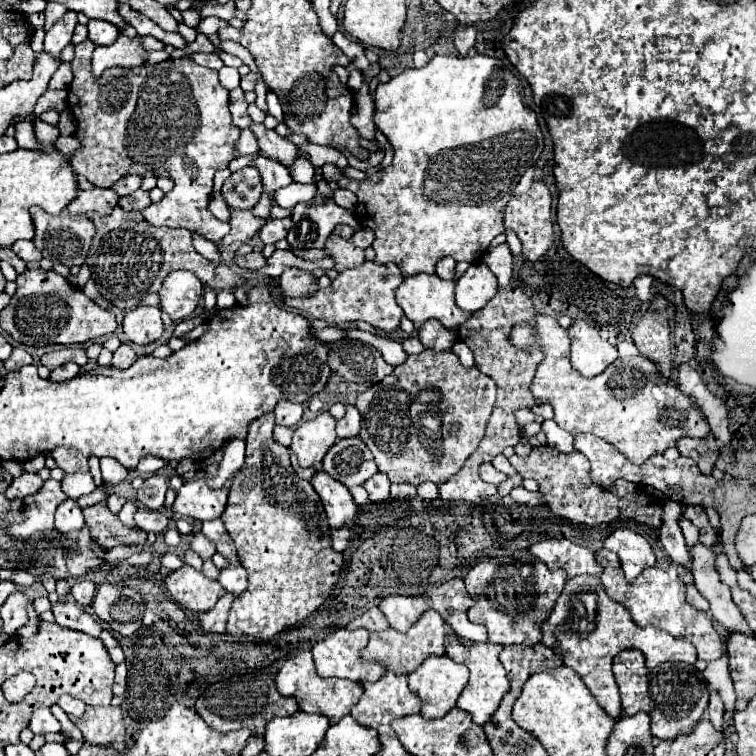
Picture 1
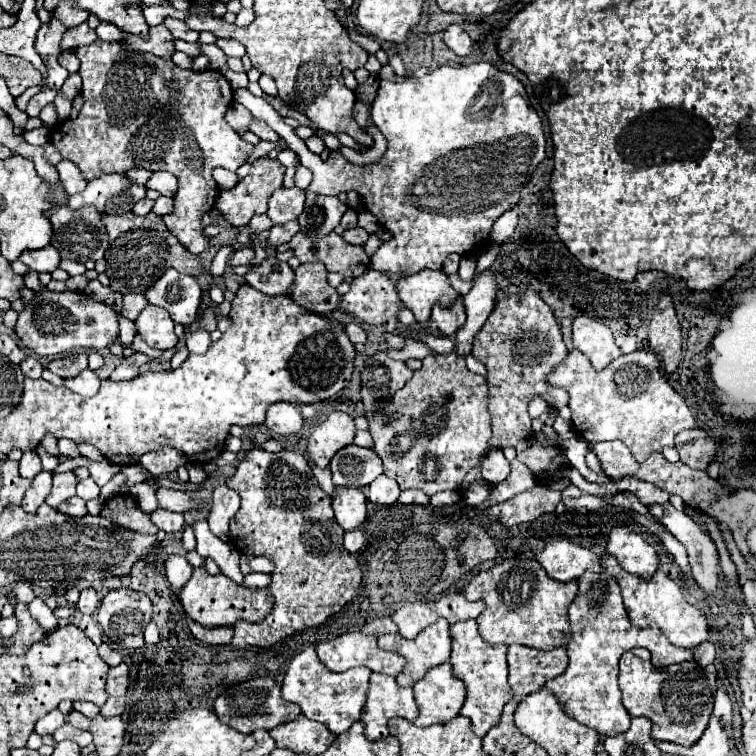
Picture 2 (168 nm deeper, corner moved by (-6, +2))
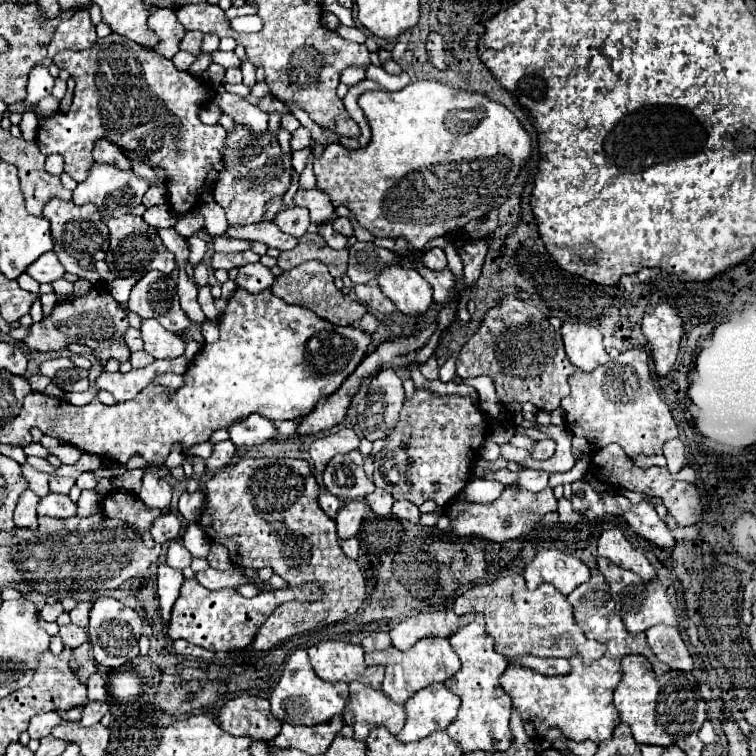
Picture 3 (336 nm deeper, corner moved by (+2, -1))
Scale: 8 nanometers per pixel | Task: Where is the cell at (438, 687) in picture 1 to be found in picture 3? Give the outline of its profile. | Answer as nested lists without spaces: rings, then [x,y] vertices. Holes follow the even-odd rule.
[[[432,684],[416,692],[406,704],[406,724],[396,734],[400,742],[418,742],[436,730],[446,730],[456,718],[460,698],[444,684]]]

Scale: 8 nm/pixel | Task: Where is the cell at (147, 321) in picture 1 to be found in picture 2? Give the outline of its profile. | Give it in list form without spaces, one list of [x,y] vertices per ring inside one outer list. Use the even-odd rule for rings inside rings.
[[[148,305],[136,319],[138,335],[154,349],[172,349],[178,341],[174,333],[174,321],[168,311],[158,305]]]

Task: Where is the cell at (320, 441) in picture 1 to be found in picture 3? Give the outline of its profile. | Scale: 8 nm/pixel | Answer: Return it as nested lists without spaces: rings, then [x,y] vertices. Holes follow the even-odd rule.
[[[342,428],[334,434],[328,434],[328,436],[322,436],[322,438],[314,440],[312,446],[310,446],[310,456],[312,456],[314,468],[318,472],[322,472],[326,468],[326,464],[336,454],[346,454],[346,452],[358,450],[358,444],[360,444],[360,438],[350,428]]]

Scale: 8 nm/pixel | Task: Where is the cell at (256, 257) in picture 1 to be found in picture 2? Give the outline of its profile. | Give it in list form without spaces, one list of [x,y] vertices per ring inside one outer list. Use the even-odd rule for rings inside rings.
[[[240,247],[240,249],[236,249],[236,253],[232,255],[232,259],[230,259],[230,265],[246,265],[246,263],[250,263],[254,259],[254,249],[252,247]]]

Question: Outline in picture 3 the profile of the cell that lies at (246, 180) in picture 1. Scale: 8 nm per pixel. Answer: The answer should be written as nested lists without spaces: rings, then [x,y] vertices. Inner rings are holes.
[[[236,124],[234,130],[226,134],[224,152],[222,152],[224,170],[218,172],[218,178],[214,184],[214,200],[226,210],[228,224],[256,224],[264,218],[268,200],[272,200],[276,196],[282,198],[290,186],[290,180],[292,180],[292,162],[290,160],[292,160],[292,156],[282,152],[276,136],[268,130],[264,134],[254,134],[252,130],[246,130],[246,126]]]

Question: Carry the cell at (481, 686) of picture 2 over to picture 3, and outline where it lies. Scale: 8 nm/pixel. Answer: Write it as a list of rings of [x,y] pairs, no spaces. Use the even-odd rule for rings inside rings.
[[[478,614],[472,624],[460,628],[450,642],[454,652],[458,654],[462,668],[458,674],[452,676],[452,680],[446,682],[446,686],[460,696],[462,706],[458,712],[458,718],[446,728],[448,736],[454,738],[460,746],[460,750],[476,752],[476,750],[508,750],[512,744],[512,730],[510,730],[510,714],[512,714],[512,702],[508,694],[498,684],[500,674],[506,670],[508,660],[502,654],[496,654],[492,638],[484,632],[484,616]]]

